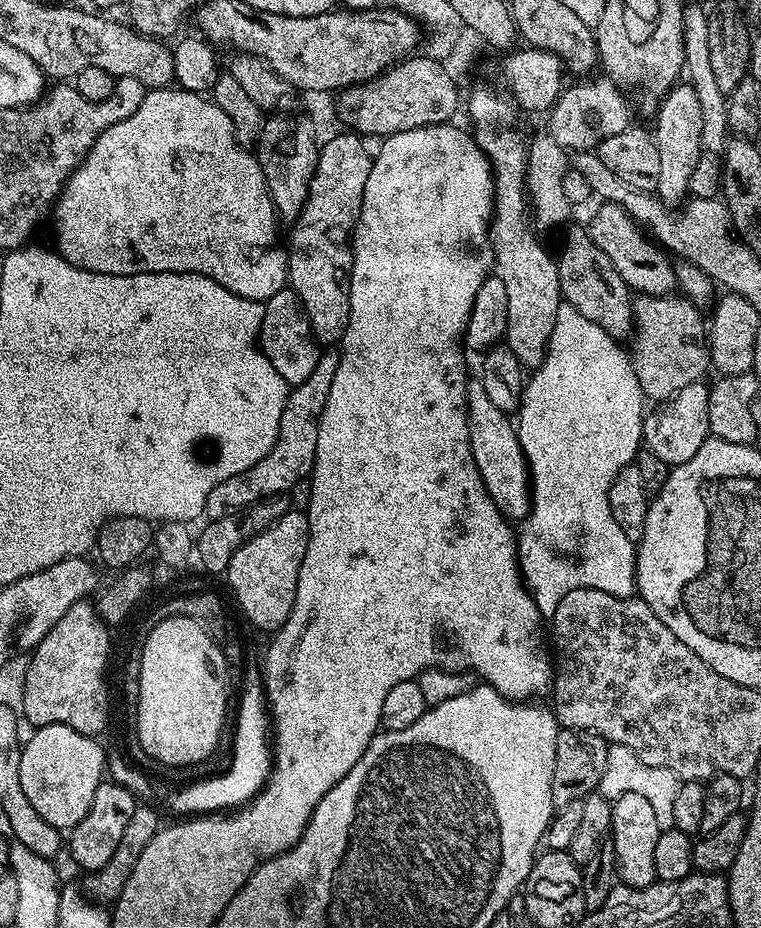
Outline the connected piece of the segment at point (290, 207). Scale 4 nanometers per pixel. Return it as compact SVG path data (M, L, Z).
M280 110L265 119L260 136L254 145L254 155L266 178L272 205L281 221L295 222L306 206L310 182L314 178L316 163L320 157L316 128L308 116L295 116Z

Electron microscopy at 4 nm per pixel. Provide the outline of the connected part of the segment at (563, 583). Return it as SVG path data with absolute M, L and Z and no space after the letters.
M561 302L558 306L558 318L554 322L554 330L550 334L548 350L544 354L544 361L540 363L539 368L531 373L524 390L524 396L520 399L516 433L520 439L524 456L528 460L532 506L528 509L527 516L519 521L516 551L520 558L521 577L528 591L532 593L541 617L544 618L551 618L556 613L558 602L566 594L570 594L570 590L578 590L579 588L606 590L606 594L614 594L618 598L635 597L637 595L636 544L630 538L626 538L626 534L622 534L622 526L618 526L618 522L614 522L614 514L610 514L608 491L617 474L627 464L633 463L636 453L641 451L644 438L643 424L646 412L646 407L644 408L646 397L638 378L634 374L631 355L625 349L623 352L620 348L623 347L614 338L610 338L610 334L606 334L602 330L602 326L594 326L594 322L590 322L590 318L586 318L586 314L578 314L578 310L574 306L570 306L567 302Z

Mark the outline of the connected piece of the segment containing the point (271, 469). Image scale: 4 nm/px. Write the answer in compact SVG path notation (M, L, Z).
M321 351L318 366L314 366L314 374L310 374L306 382L295 385L289 391L288 401L282 410L282 422L276 441L266 454L266 458L259 460L254 466L250 466L250 470L242 474L234 474L234 478L218 482L218 486L210 490L204 507L205 521L217 520L226 514L240 512L243 508L249 508L254 502L279 492L291 493L292 487L300 480L309 479L316 457L322 410L326 410L326 398L330 398L330 386L334 382L334 374L338 371L339 365L339 351Z

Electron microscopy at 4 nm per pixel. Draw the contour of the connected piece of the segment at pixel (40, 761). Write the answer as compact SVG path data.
M65 724L36 728L33 736L23 741L21 782L26 797L38 814L52 825L59 825L60 812L72 812L76 803L87 801L90 789L106 776L106 748L99 739L82 734Z

